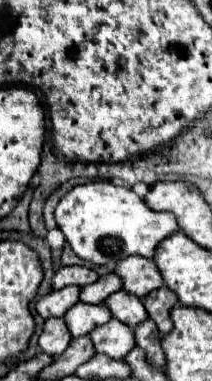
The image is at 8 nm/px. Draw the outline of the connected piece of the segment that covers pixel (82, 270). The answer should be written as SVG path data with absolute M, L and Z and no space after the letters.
M64 266L54 276L54 288L66 288L66 286L88 286L92 280L98 280L98 274L86 266Z

